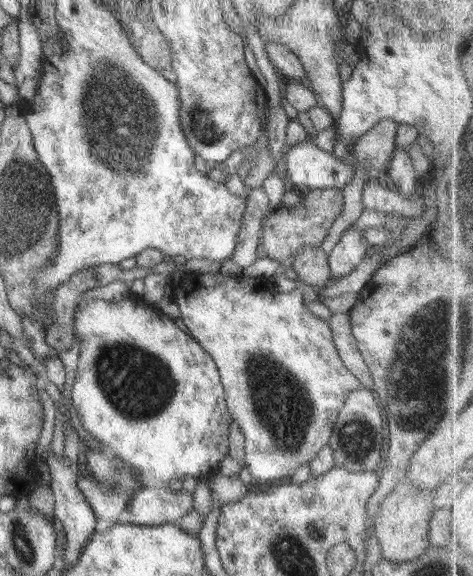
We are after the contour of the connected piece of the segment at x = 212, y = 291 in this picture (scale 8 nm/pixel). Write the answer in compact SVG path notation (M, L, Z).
M220 271L213 272L189 272L186 273L172 285L172 299L176 302L180 309L180 319L184 321L184 325L188 327L190 335L196 342L205 349L212 357L217 366L219 375L221 376L221 385L225 390L227 409L231 419L238 424L242 435L245 439L245 458L244 468L246 468L255 480L255 488L264 488L270 484L277 484L287 481L298 468L304 464L309 464L318 452L329 443L330 436L339 412L342 410L344 402L348 399L348 395L358 389L363 389L362 383L343 365L338 356L336 347L332 342L332 329L325 320L314 316L306 307L302 290L295 288L288 293L280 293L275 289L272 278L250 277L244 275L223 275Z

